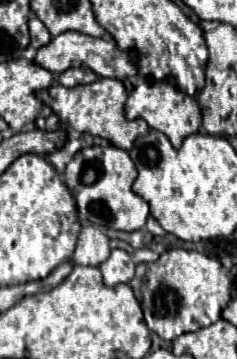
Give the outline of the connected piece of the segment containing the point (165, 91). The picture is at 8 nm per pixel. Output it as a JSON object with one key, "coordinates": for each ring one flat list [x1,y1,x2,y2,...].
{"coordinates":[[170,79,152,83,152,85,148,85,148,83,138,85,130,93,130,97,126,101,124,115,130,121,144,119,150,129,156,129,156,131,164,133,170,139,170,143,174,145,174,149,178,149,182,145,184,137,196,133,200,129,200,123,202,123,202,115,200,115,200,107,198,107,196,99,186,95,186,93,182,93,182,91,178,91,174,81,170,81]]}

